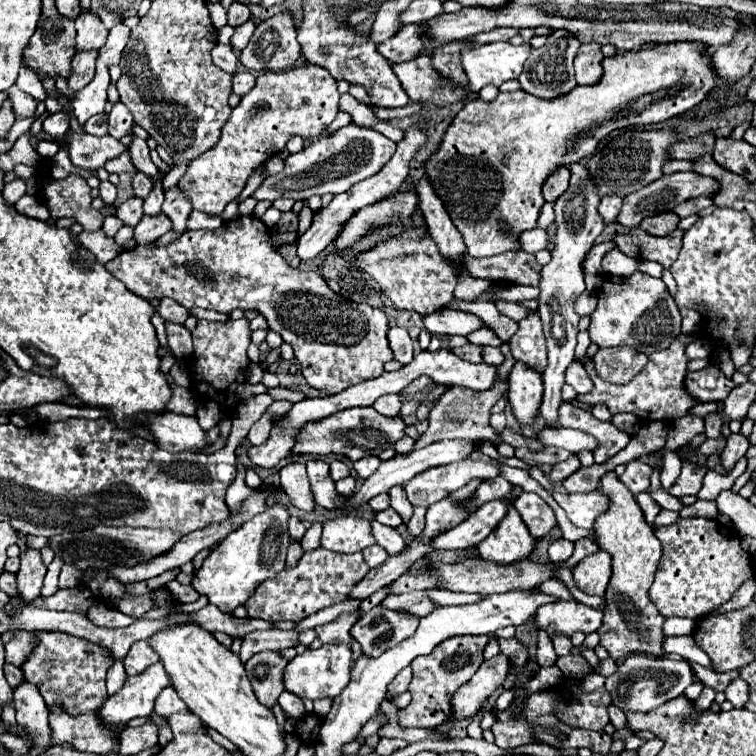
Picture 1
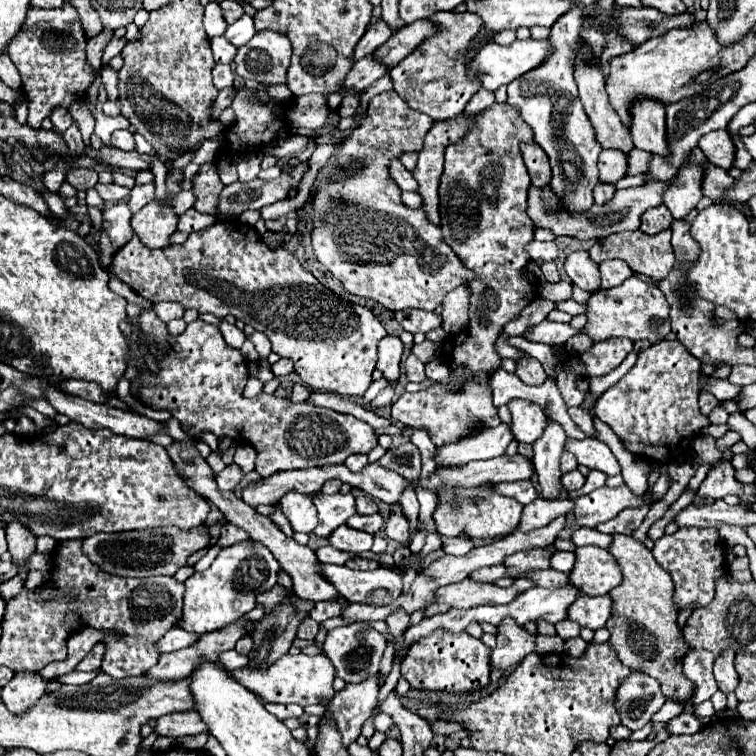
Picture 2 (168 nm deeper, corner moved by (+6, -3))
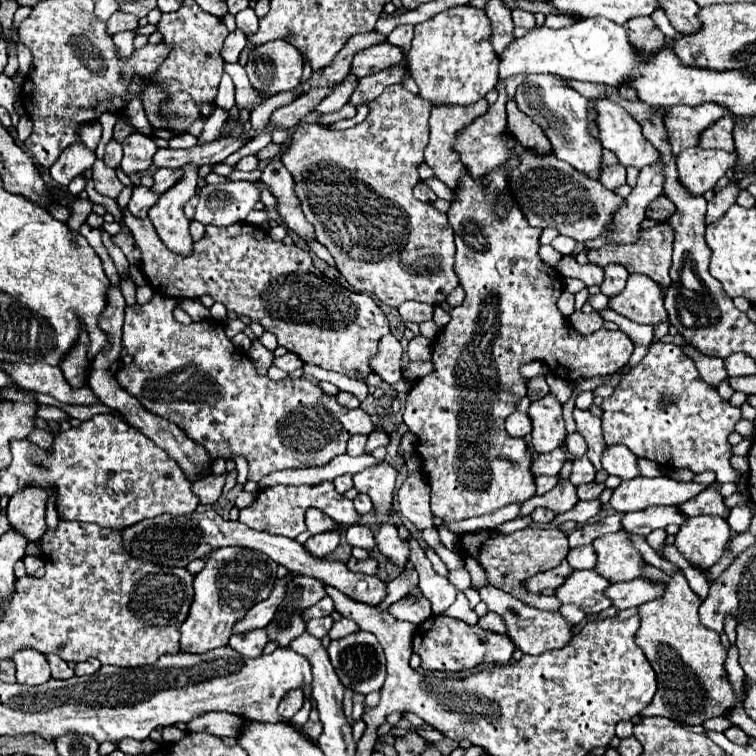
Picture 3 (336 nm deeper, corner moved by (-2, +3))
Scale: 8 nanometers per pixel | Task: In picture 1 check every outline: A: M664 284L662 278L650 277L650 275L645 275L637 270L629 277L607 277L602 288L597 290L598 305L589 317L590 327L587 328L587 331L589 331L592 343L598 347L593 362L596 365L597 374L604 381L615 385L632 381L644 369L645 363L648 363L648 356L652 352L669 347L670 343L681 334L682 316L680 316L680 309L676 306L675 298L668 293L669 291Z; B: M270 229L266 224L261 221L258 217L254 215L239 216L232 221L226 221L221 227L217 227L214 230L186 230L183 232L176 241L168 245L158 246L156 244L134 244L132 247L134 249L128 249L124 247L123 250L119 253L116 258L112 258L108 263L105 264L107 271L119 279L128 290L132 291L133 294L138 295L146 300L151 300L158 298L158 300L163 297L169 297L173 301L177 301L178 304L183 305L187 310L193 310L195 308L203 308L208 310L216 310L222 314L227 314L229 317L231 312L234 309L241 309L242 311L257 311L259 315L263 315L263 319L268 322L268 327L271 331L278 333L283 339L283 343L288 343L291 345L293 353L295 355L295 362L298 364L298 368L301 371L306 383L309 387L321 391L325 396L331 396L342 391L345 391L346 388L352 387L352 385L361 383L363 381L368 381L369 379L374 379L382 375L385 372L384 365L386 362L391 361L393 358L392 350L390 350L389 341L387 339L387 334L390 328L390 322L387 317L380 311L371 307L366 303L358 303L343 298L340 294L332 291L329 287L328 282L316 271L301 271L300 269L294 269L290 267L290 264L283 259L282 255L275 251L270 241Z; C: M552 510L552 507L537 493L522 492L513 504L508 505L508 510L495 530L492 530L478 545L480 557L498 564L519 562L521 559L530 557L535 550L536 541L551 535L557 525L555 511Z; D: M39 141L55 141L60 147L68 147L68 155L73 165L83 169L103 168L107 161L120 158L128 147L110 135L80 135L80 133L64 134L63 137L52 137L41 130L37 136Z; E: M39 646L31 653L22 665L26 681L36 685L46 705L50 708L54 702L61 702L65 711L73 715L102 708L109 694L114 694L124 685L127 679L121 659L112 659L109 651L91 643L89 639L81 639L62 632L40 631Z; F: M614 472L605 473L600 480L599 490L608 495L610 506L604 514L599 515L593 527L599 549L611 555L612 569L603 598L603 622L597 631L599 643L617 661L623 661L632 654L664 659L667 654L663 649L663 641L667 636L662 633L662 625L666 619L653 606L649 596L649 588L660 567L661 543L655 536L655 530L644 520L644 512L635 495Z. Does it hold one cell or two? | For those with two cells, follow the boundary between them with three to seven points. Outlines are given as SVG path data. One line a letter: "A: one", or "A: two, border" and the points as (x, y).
A: two, border (598, 348), (629, 345), (637, 350), (642, 350), (648, 355)
B: one
C: two, border (513, 504), (527, 530), (537, 539)
D: one
E: two, border (114, 660), (109, 665), (104, 680), (104, 685), (109, 693)
F: one

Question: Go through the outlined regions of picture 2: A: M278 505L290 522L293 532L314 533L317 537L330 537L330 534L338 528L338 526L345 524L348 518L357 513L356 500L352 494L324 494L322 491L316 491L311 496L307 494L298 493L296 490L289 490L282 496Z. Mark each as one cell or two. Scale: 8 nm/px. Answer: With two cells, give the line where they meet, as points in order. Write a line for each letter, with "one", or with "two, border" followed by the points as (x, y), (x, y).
A: two, border (310, 496), (311, 502), (316, 509), (316, 525), (313, 531)

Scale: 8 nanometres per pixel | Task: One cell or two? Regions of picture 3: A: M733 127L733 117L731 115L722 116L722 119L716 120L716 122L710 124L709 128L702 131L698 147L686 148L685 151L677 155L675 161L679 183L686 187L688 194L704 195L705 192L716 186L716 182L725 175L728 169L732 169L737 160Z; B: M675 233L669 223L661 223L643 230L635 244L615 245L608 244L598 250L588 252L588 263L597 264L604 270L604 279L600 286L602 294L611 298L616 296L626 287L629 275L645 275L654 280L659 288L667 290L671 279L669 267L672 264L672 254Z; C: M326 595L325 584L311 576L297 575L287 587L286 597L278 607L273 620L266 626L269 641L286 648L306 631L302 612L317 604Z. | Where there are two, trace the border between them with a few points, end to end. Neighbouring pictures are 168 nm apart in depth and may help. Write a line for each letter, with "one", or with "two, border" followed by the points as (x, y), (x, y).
A: two, border (698, 147), (716, 149), (734, 153)
B: two, border (603, 269), (609, 263), (617, 262), (629, 274)
C: one

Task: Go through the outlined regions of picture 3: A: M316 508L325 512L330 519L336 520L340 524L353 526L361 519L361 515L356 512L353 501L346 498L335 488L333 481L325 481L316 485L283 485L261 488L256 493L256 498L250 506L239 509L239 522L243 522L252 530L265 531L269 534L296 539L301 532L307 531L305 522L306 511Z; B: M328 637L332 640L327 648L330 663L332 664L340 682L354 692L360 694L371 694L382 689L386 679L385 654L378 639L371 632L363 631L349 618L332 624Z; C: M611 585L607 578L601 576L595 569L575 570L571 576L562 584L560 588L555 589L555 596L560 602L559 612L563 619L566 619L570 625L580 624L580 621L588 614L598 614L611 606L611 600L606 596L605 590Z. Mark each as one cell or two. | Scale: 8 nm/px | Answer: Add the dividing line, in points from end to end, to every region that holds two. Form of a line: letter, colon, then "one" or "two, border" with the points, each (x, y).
A: one
B: two, border (360, 630), (346, 635), (332, 640)
C: two, border (563, 603), (574, 603), (585, 614)

